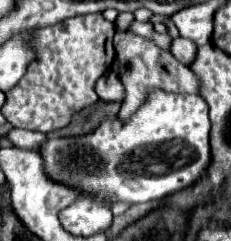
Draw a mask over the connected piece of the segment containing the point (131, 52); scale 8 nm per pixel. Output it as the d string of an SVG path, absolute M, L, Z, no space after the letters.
M116 32L114 36L114 48L116 48L116 60L124 62L128 66L128 70L120 76L120 80L124 82L126 88L126 100L122 102L122 108L118 112L120 120L128 120L132 116L132 112L136 112L144 100L148 100L152 90L164 90L164 92L176 92L176 94L200 94L202 84L198 80L198 76L190 70L184 68L184 64L180 64L170 52L160 50L154 42L134 34L134 32Z

